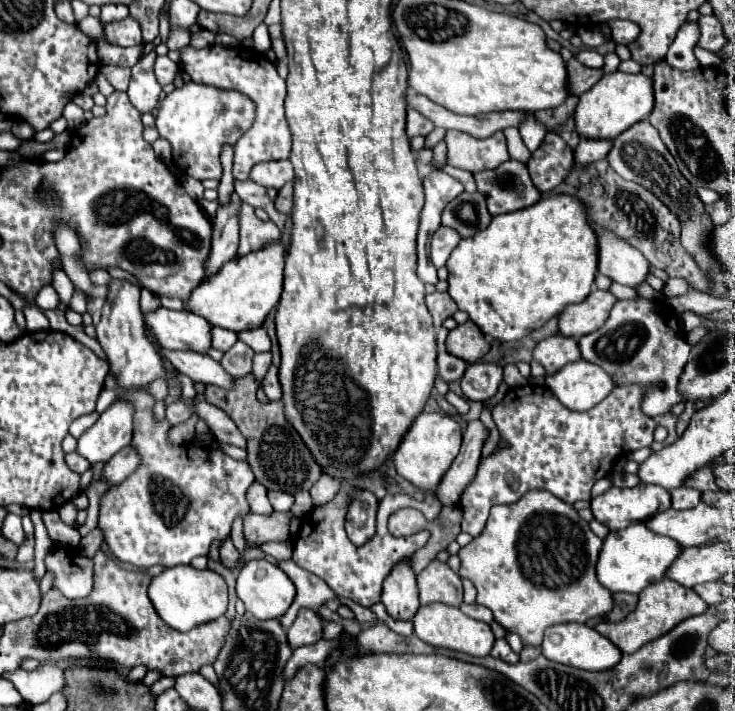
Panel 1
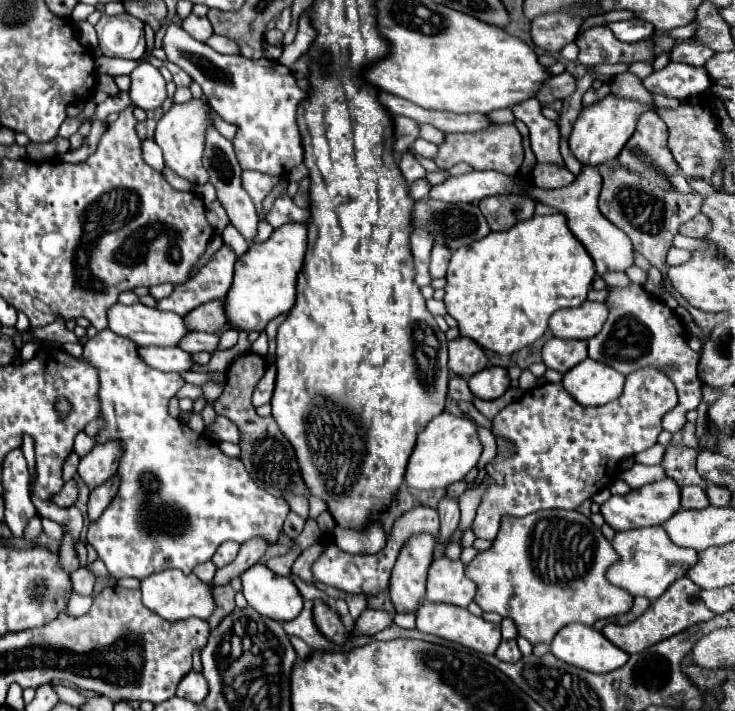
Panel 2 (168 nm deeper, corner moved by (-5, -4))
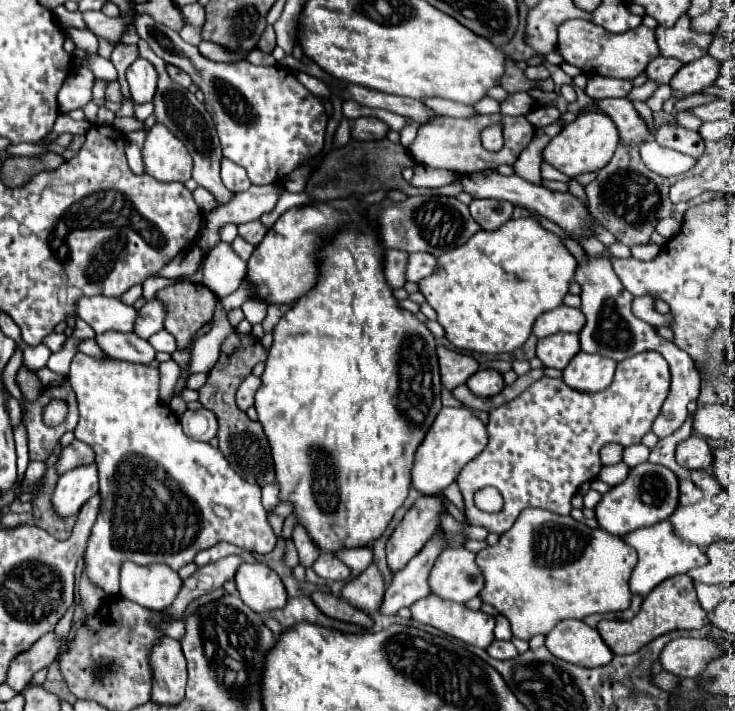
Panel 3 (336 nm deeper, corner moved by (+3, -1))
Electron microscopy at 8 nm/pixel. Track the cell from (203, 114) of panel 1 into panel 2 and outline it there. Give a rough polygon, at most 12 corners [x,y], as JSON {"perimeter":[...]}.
{"perimeter":[[205,102],[173,104],[153,140],[165,164],[193,184],[207,184],[201,164]]}

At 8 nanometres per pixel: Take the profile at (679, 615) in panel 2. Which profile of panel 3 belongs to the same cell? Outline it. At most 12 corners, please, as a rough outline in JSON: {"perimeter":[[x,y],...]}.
{"perimeter":[[675,575],[645,597],[629,621],[597,631],[615,655],[629,655],[675,629],[709,621],[691,577]]}

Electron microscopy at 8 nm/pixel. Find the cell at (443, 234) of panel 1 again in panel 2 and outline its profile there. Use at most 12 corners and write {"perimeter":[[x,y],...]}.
{"perimeter":[[441,244],[431,250],[431,278],[443,278],[449,258],[449,248]]}

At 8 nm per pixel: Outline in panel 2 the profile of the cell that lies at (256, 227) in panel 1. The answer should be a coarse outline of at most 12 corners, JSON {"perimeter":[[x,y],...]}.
{"perimeter":[[205,132],[203,166],[231,224],[253,242],[257,210],[233,144]]}

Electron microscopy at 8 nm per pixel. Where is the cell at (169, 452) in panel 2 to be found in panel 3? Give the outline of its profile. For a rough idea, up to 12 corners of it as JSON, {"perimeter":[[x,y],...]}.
{"perimeter":[[77,353],[101,511],[91,583],[277,543],[261,489],[185,435],[157,367]]}

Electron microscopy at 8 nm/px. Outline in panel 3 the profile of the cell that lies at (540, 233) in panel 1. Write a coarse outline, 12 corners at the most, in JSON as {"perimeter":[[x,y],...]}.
{"perimeter":[[537,217],[479,231],[419,289],[497,355],[563,303],[577,259]]}

